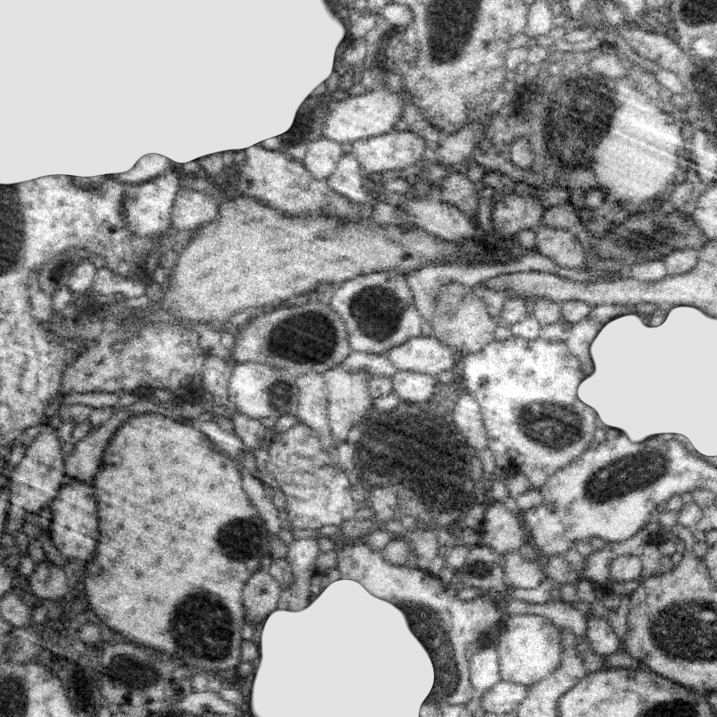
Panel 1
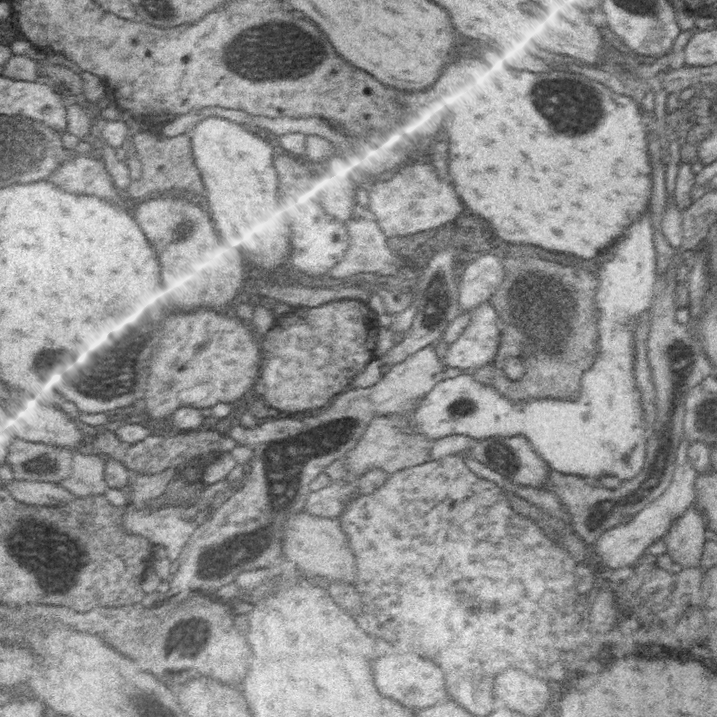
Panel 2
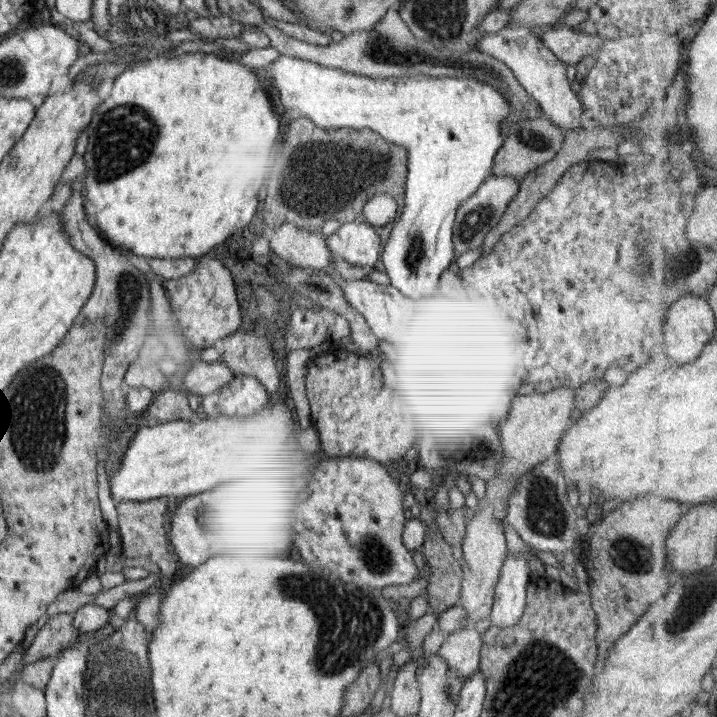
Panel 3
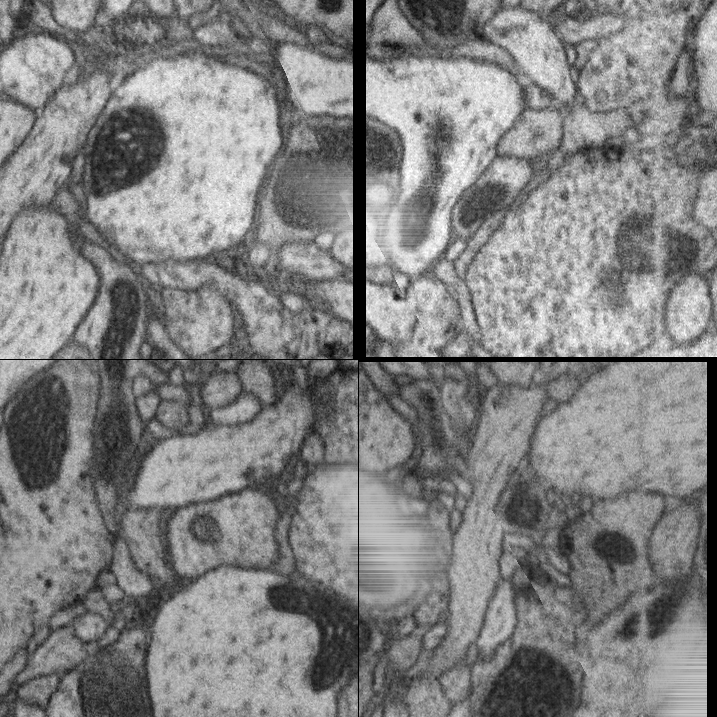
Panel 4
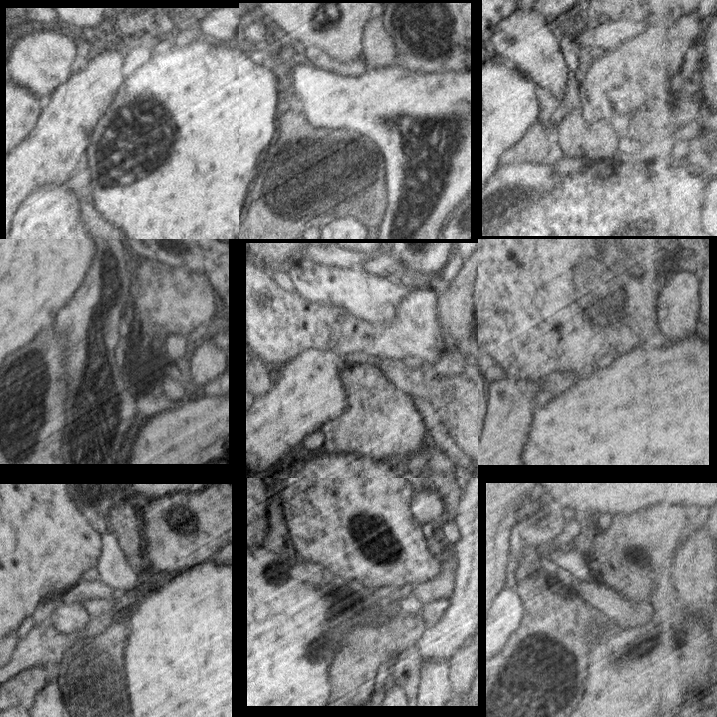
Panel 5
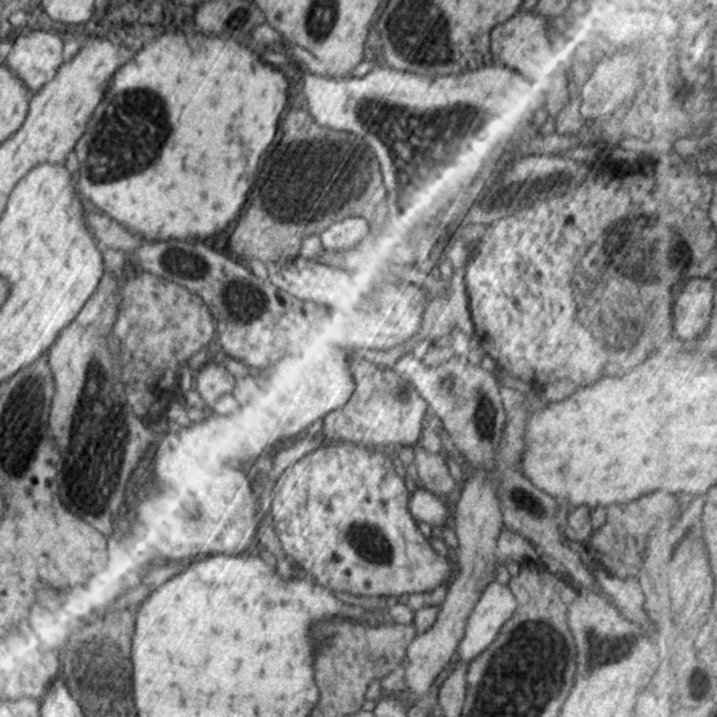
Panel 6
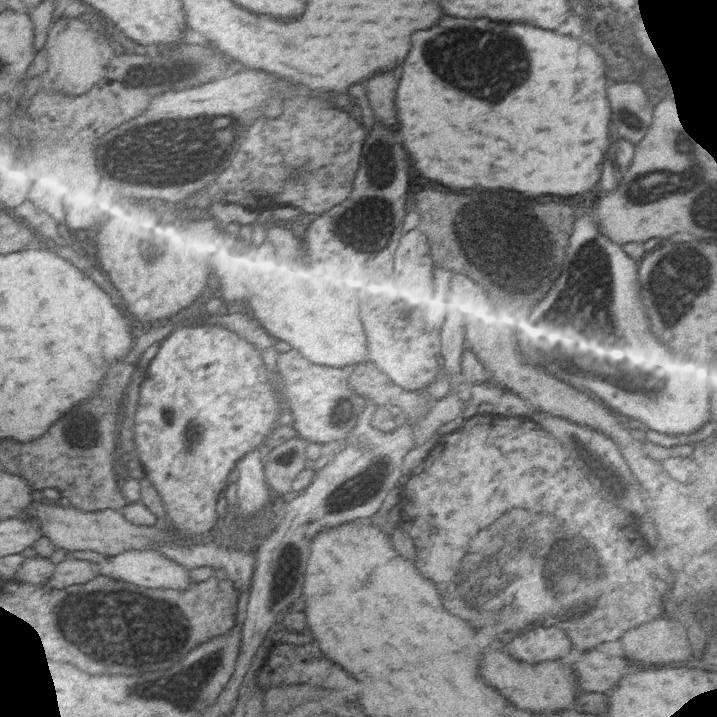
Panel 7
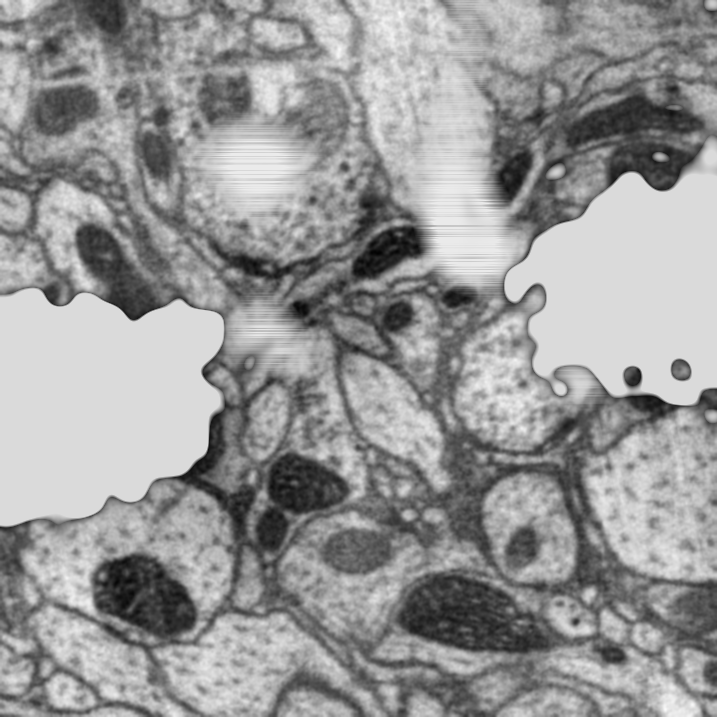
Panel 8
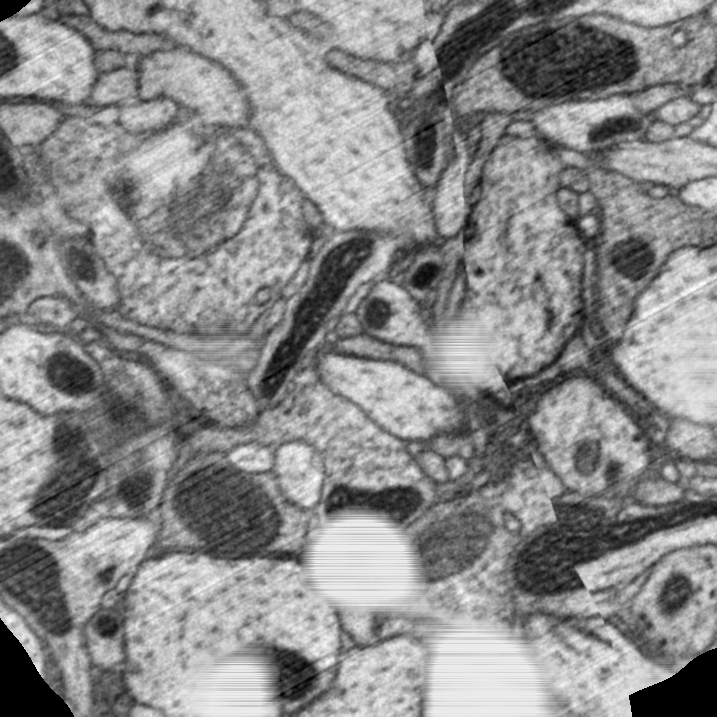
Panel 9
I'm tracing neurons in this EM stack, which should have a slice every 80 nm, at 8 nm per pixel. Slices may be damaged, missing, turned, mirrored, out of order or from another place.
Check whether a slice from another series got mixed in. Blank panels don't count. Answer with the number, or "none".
1

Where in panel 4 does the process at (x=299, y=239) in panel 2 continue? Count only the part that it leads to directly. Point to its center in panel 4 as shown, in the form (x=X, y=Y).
(x=247, y=407)

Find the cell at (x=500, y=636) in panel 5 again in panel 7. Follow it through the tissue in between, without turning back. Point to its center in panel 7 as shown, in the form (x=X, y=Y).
(x=148, y=570)

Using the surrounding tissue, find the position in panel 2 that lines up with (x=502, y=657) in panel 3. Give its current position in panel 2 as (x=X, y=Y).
(x=76, y=514)

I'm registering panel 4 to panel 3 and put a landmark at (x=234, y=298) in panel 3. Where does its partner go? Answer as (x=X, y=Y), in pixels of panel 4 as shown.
(x=234, y=309)

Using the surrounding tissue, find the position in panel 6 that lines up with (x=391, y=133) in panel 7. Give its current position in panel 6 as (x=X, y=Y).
(x=162, y=241)

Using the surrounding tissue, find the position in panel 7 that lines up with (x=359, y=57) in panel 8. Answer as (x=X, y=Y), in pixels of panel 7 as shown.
(x=459, y=647)

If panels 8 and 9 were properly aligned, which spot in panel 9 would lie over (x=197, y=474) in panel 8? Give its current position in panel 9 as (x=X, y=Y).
(x=265, y=544)

